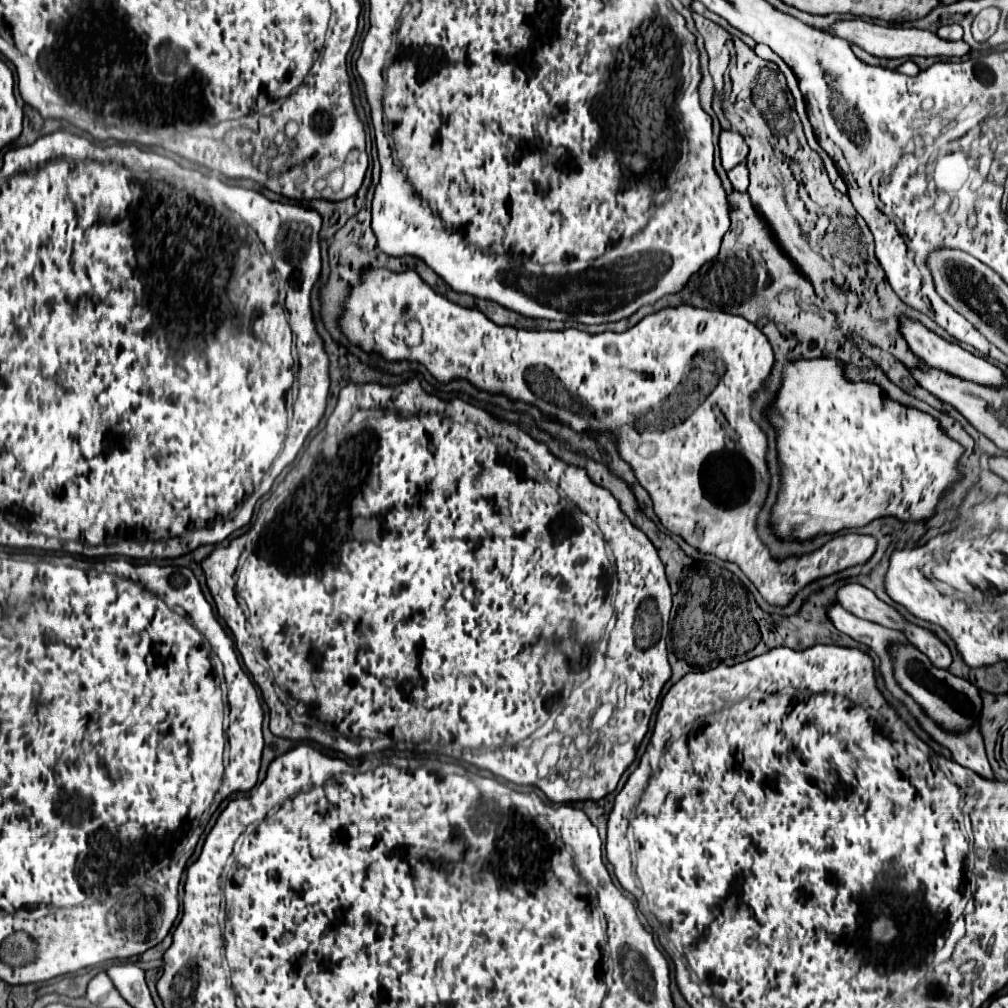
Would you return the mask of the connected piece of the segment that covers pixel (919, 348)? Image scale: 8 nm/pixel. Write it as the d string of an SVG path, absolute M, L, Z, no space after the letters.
M904 317L904 321L900 321L900 333L904 335L906 343L910 345L912 353L916 353L916 357L924 363L928 363L930 367L938 367L938 369L944 369L946 373L952 373L956 377L962 377L962 379L968 379L968 381L974 381L974 383L982 383L982 385L1004 385L1006 377L1004 373L994 367L992 363L988 363L984 357L980 355L974 355L966 349L962 349L960 345L956 343L950 343L946 339L942 339L940 335L936 335L934 331L930 331L928 327L920 325L918 321L908 321Z

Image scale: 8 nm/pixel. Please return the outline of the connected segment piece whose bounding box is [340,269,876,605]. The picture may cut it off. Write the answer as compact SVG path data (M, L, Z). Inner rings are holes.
M370 269L364 273L362 285L354 287L344 301L340 327L348 339L364 351L378 351L388 361L420 361L442 383L464 377L478 389L528 401L558 421L570 423L574 431L610 429L618 437L622 459L632 465L640 485L650 493L654 511L662 525L668 531L682 535L700 551L714 553L720 559L740 565L762 597L774 605L788 605L790 599L810 581L864 563L876 549L876 539L872 535L846 533L830 539L808 555L776 559L772 557L770 547L760 539L756 521L770 491L770 471L766 467L768 437L752 419L752 403L754 393L766 387L766 379L770 377L776 359L766 335L744 317L680 305L652 313L622 333L606 331L600 335L588 335L578 329L528 331L500 327L484 313L452 303L450 299L434 293L414 271L394 273L386 269ZM412 319L418 321L424 331L422 343L416 347L408 347L404 343L406 323ZM702 351L708 351L706 405L688 405L692 411L682 411L680 405L684 405L686 397L676 395L676 389L680 389L690 373L692 359Z

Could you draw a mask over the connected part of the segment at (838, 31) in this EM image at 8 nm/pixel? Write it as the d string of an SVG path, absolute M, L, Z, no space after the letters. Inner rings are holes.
M862 19L854 21L842 21L836 23L830 31L836 37L842 37L854 45L860 45L864 51L876 57L886 57L886 59L896 59L896 57L964 57L970 51L970 45L966 41L944 41L936 37L930 31L920 31L920 29L904 29L904 27L882 27L874 23L864 23Z

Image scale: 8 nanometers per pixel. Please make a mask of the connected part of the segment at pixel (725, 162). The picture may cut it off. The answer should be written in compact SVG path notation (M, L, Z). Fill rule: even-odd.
M722 131L722 135L720 135L722 167L728 171L728 169L744 163L746 155L748 155L748 145L744 143L742 135L738 131Z

